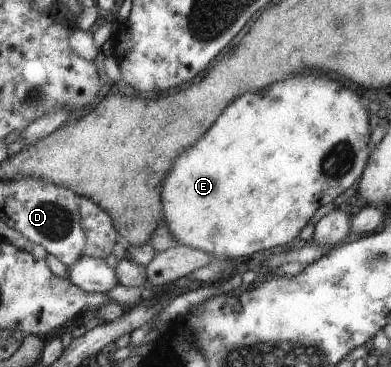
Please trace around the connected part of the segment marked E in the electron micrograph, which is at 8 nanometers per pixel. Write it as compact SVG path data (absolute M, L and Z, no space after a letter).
M296 75L284 81L278 81L270 87L264 87L254 93L244 93L221 112L219 119L214 123L214 129L202 136L194 144L194 149L186 148L182 157L174 163L174 173L170 173L170 181L166 181L163 187L162 201L165 221L178 244L186 244L193 248L201 249L206 253L221 255L226 259L236 257L250 257L264 249L280 247L290 243L297 235L303 235L303 229L310 222L311 217L325 204L333 201L338 195L344 193L354 181L361 177L365 171L366 157L370 157L370 149L366 147L370 143L370 127L368 127L368 111L364 109L358 93L350 91L348 87L340 85L338 81L332 81L328 77L314 77L314 75Z

